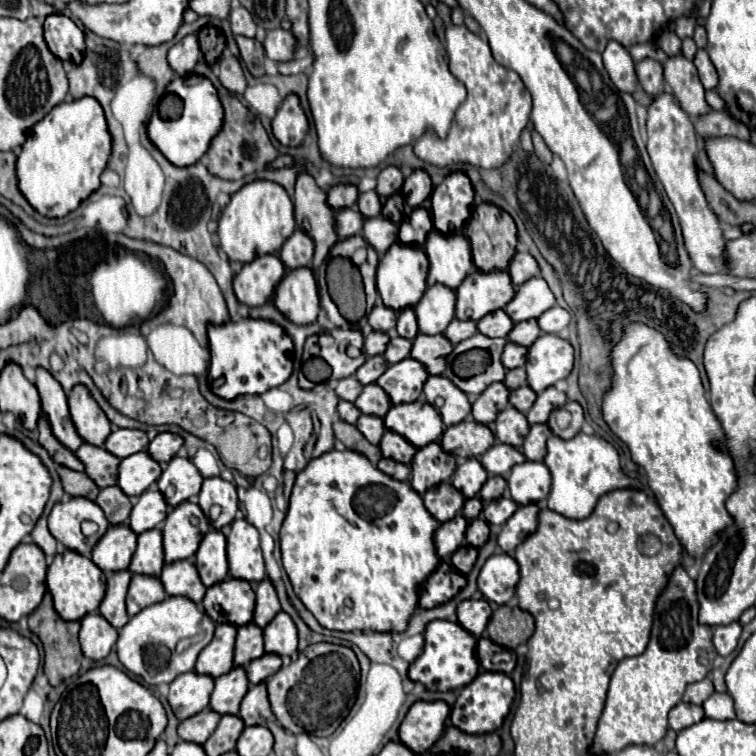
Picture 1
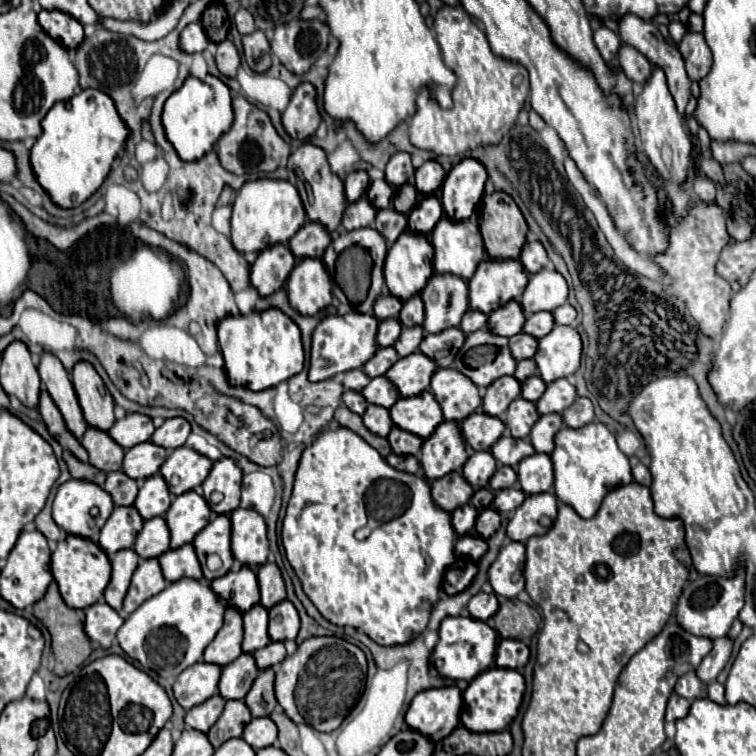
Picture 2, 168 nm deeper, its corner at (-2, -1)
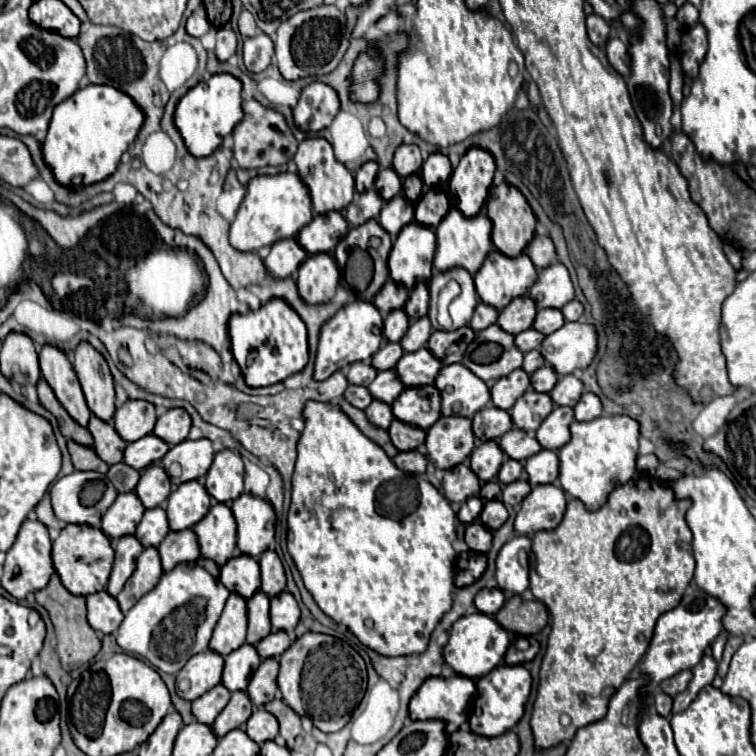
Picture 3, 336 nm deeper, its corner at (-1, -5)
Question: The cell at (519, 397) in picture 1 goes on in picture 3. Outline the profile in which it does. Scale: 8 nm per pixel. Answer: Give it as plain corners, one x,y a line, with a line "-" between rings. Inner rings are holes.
543,365
541,369
537,369
537,373
531,375
531,385
535,391
541,391
541,393
549,393
553,389
553,385
557,383
557,373
551,365

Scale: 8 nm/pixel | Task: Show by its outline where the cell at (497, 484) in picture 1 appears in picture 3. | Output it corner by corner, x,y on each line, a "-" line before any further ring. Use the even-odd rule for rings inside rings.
507,459
501,469
499,469
499,483
507,485
507,483
513,483
521,477
523,473
523,465
519,461
513,461
513,459

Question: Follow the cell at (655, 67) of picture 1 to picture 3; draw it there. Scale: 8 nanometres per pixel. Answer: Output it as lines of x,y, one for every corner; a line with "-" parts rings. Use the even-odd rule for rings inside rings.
609,37
605,43
605,53
609,63
615,67
617,73
621,73
623,77
629,75
629,53
627,53
627,45
621,39
613,39

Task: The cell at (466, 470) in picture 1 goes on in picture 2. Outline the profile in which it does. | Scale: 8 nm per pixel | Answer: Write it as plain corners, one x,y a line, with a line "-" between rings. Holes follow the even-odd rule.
478,451
478,453
472,453
468,457
468,461
464,463
464,479
476,489
484,489
488,487
488,481
490,477
494,475
496,471
496,461
494,457
490,457
488,451

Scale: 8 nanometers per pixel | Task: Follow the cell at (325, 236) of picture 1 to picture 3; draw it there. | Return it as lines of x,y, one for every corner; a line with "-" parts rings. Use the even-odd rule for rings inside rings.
307,137
299,143
299,149
295,153
295,163
299,167
299,177
305,181
309,187
311,199
313,199
313,209
315,213
327,213
327,211
343,211
355,193
355,181
351,171
339,163
333,155
333,147
327,139
323,137

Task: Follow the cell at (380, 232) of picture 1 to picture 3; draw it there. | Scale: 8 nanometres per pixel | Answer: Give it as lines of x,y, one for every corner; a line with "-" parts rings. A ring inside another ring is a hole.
403,193
387,201
379,215
379,223
383,225
385,231
391,233
391,237
395,237
413,219
415,219
415,205

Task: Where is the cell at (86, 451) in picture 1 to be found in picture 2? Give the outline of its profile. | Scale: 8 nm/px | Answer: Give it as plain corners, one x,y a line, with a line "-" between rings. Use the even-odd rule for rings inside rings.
88,427
84,437
80,439
80,443
88,451
92,467
96,467
104,473
112,473
112,471
122,469
124,449
116,441
112,441
108,433
98,431
94,427

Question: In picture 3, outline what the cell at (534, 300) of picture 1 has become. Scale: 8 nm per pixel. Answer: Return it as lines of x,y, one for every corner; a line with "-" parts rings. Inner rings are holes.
555,261
553,265
541,269
539,279
533,285
529,295
537,301
539,309
541,307
561,309
565,303
569,303
575,297
575,289
573,289
567,267

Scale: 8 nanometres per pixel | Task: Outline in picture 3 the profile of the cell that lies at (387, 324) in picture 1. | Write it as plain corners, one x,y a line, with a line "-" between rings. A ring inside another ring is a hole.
389,279
389,281
379,289
379,293
375,295
373,303
377,305
377,309
379,309
381,313
389,313
389,311
393,311
393,309
401,309
407,299
409,299
409,291
407,291
401,283

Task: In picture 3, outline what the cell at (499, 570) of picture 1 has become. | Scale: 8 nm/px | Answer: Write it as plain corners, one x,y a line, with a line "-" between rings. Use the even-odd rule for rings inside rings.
515,535
509,539
497,555
495,579
503,591
521,595
529,587
529,563
523,565
519,555
529,555
531,539
527,535

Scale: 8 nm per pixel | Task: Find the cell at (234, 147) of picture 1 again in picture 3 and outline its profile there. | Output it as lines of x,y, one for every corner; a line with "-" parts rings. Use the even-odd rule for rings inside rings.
255,99
243,101
243,111
245,111
245,117
233,131
233,157
241,169
283,165
289,159
293,159
293,155
297,151
295,137
293,137
291,127
287,125
285,117
279,111
275,111
271,107
263,107

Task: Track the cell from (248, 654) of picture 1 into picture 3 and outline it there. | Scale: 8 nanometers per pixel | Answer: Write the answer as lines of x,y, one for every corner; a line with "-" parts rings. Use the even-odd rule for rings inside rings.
255,591
249,599
249,629
247,629
247,643
255,645
263,637
271,633
269,621
269,597
263,591

